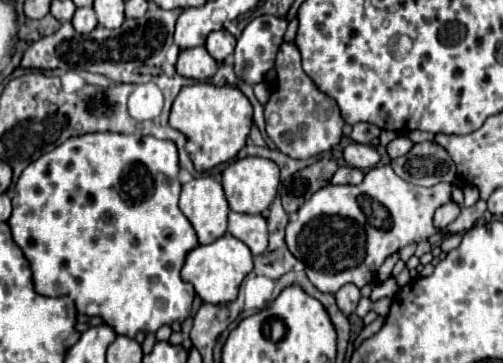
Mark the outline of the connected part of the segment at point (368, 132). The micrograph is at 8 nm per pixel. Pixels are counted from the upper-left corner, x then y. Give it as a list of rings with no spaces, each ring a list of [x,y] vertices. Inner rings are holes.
[[[357,123],[357,125],[353,125],[351,139],[357,143],[371,143],[373,139],[379,137],[379,133],[381,133],[381,129],[373,123]]]

